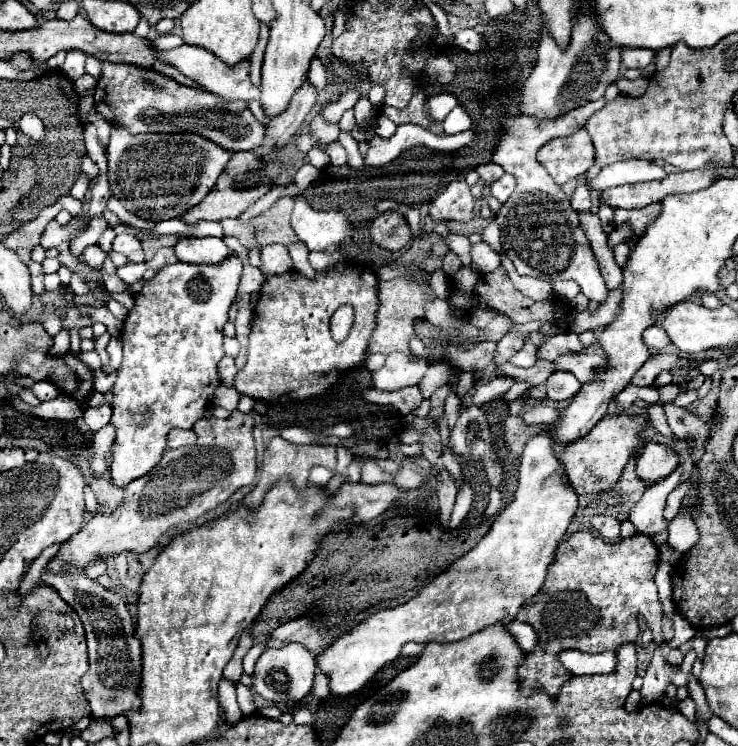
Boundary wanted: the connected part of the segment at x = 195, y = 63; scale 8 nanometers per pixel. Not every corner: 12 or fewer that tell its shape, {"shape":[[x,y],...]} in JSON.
{"shape":[[183,44],[157,54],[205,92],[259,100],[249,62],[229,68],[215,54]]}

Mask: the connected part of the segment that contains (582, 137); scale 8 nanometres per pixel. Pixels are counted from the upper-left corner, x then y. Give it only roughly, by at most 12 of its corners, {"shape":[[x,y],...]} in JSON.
{"shape":[[585,128],[549,140],[539,164],[563,186],[585,174],[595,148]]}

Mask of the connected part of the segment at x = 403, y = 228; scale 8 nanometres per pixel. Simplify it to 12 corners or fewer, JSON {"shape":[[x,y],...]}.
{"shape":[[401,212],[379,214],[371,222],[371,240],[385,250],[411,242]]}

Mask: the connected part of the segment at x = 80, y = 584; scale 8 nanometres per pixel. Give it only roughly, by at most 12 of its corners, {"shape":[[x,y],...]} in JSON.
{"shape":[[43,570],[79,614],[93,718],[139,710],[143,650],[123,598],[81,570]]}

